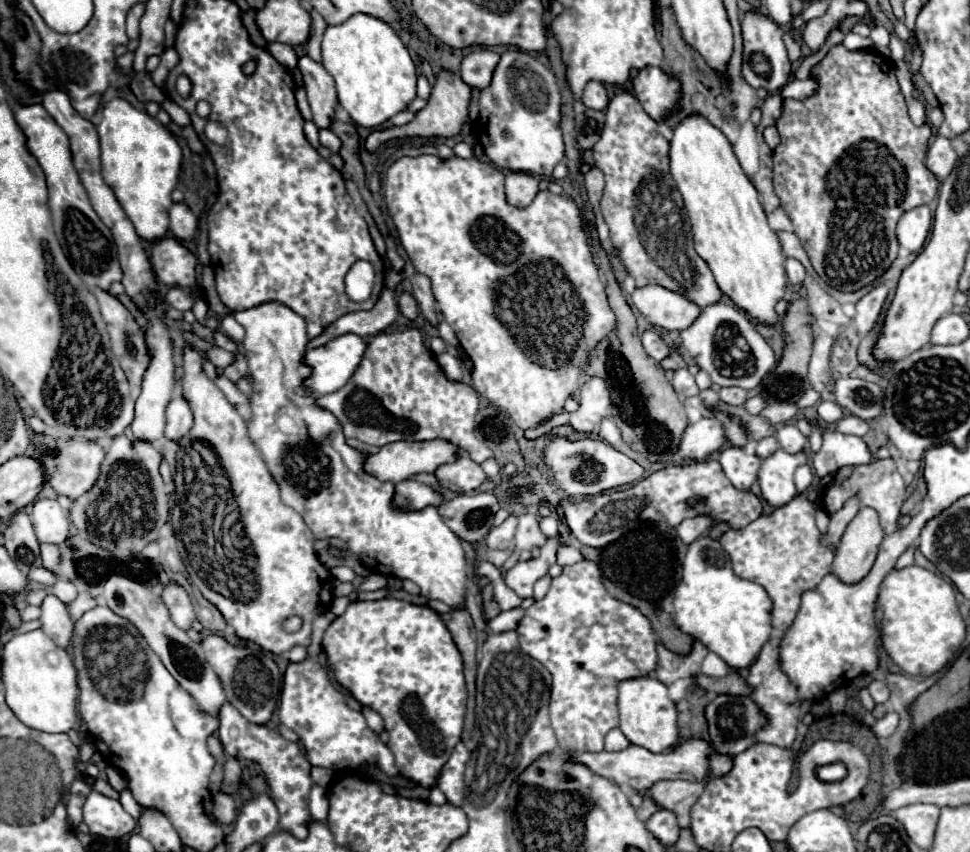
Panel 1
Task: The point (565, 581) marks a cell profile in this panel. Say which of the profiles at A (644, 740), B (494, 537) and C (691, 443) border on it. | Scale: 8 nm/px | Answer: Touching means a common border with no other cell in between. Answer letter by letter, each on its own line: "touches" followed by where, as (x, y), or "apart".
A: touches (617, 694)
B: apart
C: apart

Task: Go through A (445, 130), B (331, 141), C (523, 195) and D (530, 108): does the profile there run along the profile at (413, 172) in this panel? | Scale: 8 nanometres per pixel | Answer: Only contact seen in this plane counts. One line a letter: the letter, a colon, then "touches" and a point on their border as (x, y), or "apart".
A: apart
B: apart
C: touches (509, 202)
D: touches (495, 165)

